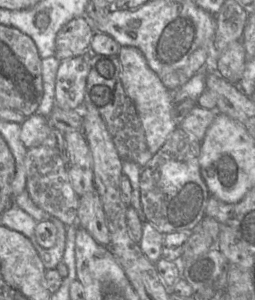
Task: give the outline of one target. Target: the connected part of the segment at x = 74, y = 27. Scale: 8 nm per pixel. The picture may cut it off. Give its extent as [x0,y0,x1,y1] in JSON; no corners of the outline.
[54,16,94,61]

